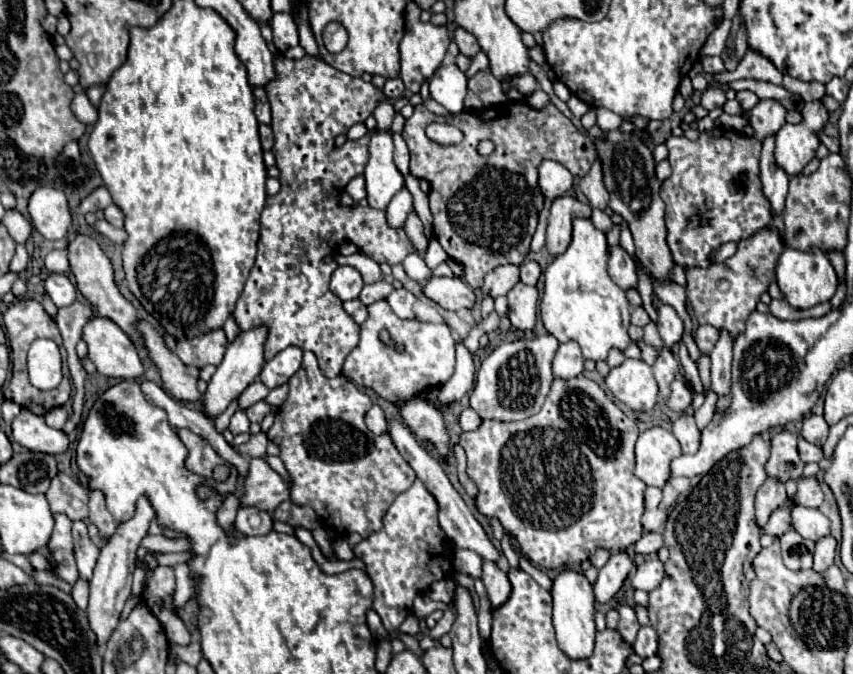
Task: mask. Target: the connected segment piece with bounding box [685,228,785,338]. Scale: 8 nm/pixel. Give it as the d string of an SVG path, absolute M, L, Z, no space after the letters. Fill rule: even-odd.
M761 228L761 230L771 230L771 232L755 232L753 236L741 240L737 252L725 262L711 264L707 268L685 268L687 276L685 290L699 324L711 324L717 330L731 332L733 338L737 338L739 332L743 332L747 316L755 310L757 302L761 300L761 294L769 290L769 284L775 278L775 264L785 248L779 230L775 228ZM721 278L729 280L731 284L727 292L717 290L717 280Z

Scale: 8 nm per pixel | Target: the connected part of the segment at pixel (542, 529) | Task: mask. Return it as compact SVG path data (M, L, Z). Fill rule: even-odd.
M577 376L571 380L561 380L555 378L551 392L541 408L539 414L519 420L519 422L495 422L495 420L483 420L483 424L473 430L473 432L463 432L459 444L463 446L465 454L467 454L467 474L475 480L477 488L479 488L479 496L475 500L477 510L485 516L493 516L497 518L503 528L507 528L519 542L521 552L535 564L541 568L559 568L559 566L573 566L579 564L583 560L587 560L591 554L589 550L597 550L597 548L607 548L609 552L621 552L627 546L635 544L641 536L643 536L643 526L641 526L641 516L643 516L643 492L645 492L645 482L641 482L635 474L635 442L639 436L639 428L637 424L627 418L609 398L607 394L589 378L585 376Z

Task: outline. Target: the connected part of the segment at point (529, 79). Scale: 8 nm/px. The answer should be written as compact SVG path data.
M525 74L525 76L519 76L519 78L513 78L511 82L505 82L503 84L503 92L507 92L509 90L509 86L513 86L513 88L517 88L521 94L525 94L525 96L529 96L529 94L533 94L539 86L537 86L537 80L531 76L531 74Z

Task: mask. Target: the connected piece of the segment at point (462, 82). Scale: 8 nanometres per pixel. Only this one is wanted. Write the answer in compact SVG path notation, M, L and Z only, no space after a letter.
M441 66L429 82L429 92L435 102L439 102L443 108L447 108L451 114L463 112L463 98L467 94L467 78L465 74L455 66Z

